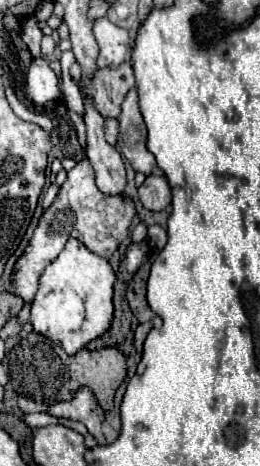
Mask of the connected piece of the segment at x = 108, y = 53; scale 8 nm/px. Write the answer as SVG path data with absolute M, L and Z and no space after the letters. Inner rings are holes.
M103 16L93 22L93 34L99 46L99 56L97 56L99 68L119 66L123 60L129 58L131 36L127 30L119 28L109 18Z

